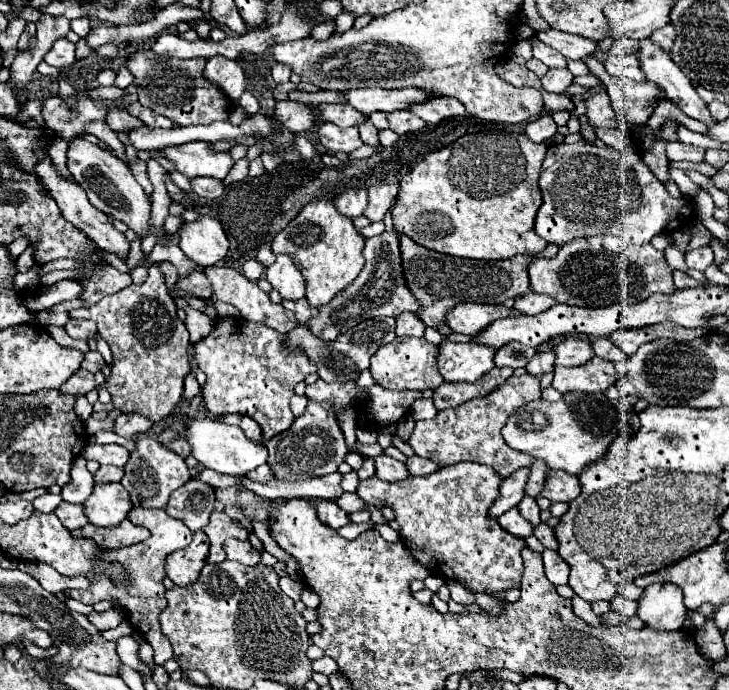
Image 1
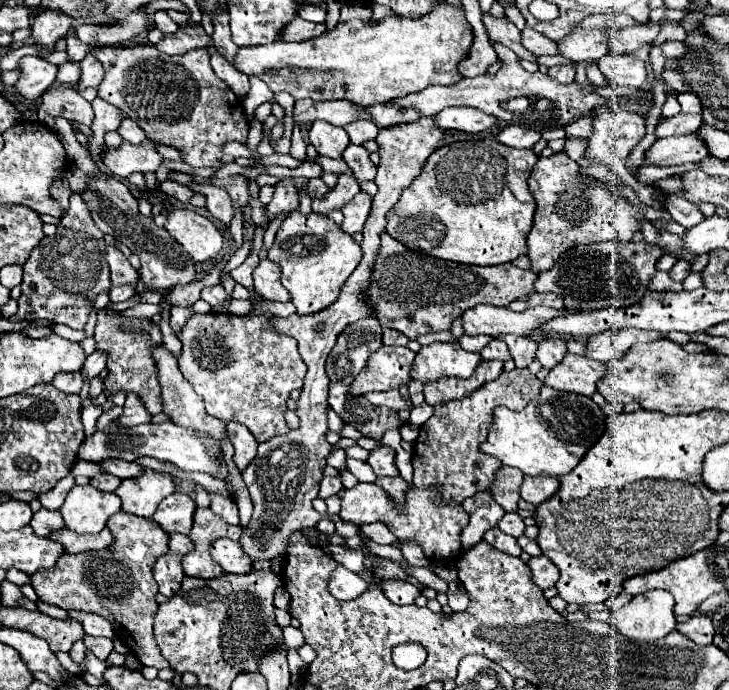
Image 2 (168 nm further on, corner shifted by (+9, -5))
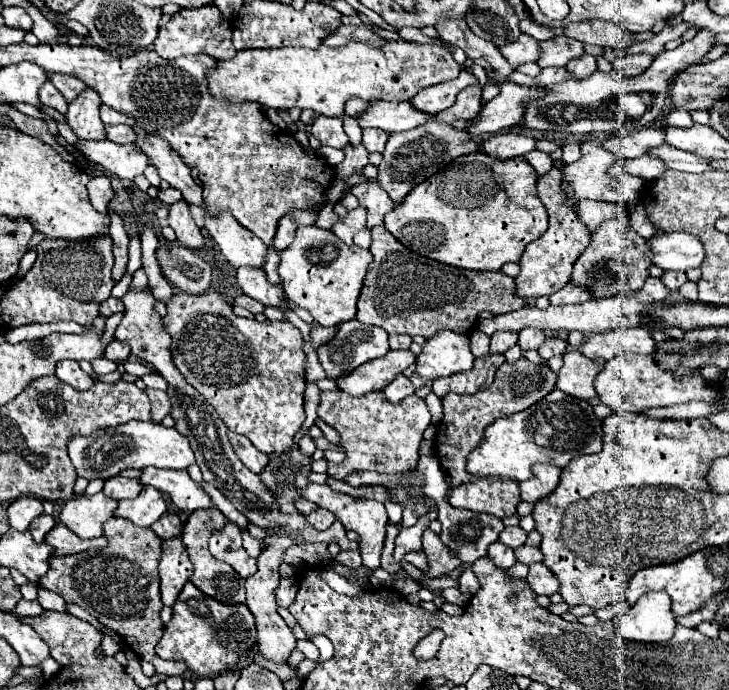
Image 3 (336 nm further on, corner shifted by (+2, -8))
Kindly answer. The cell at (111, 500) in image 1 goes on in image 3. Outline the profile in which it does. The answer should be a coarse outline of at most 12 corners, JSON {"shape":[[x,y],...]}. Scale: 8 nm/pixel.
{"shape":[[103,492],[65,502],[59,520],[81,538],[103,534],[117,502]]}

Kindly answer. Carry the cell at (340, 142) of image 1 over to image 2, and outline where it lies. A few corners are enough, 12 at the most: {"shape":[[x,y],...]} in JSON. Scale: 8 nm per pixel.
{"shape":[[314,121],[310,143],[318,155],[340,159],[348,133],[328,121]]}

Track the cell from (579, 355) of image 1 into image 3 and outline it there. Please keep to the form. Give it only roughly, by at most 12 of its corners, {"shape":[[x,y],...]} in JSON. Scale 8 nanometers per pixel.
{"shape":[[545,338],[537,352],[543,360],[567,350],[561,338]]}

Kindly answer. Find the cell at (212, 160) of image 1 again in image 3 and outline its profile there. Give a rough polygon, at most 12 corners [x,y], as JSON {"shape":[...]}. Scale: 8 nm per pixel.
{"shape":[[77,140],[85,160],[123,180],[149,166],[133,144]]}

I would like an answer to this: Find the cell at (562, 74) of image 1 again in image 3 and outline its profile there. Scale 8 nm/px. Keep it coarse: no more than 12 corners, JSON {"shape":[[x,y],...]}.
{"shape":[[585,54],[567,64],[575,78],[597,70],[595,58]]}

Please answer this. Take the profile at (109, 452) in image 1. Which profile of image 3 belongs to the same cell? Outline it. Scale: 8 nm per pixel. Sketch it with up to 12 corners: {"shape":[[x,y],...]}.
{"shape":[[145,468],[143,484],[171,496],[179,510],[215,508],[187,470]]}

